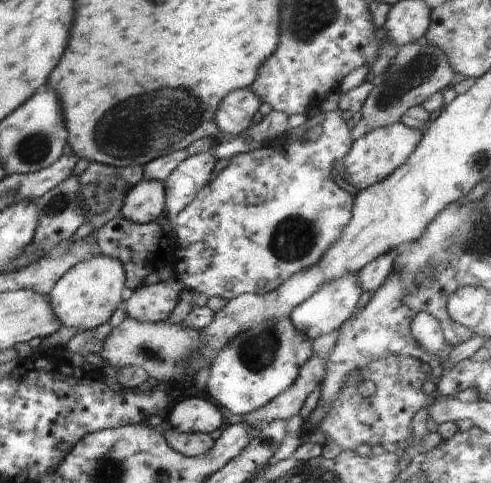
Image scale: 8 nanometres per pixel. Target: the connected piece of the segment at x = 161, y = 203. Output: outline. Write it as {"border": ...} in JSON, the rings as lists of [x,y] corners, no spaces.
{"border":[[[142,179],[125,193],[121,216],[135,223],[148,224],[166,215],[165,181]]]}

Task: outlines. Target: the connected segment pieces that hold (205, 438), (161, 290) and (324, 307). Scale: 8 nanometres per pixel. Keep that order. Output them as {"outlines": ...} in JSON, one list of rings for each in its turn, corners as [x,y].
{"outlines":[[[[167,427],[162,429],[162,433],[166,442],[176,452],[187,457],[201,457],[215,443],[210,433],[179,433]]],[[[174,276],[153,285],[142,285],[129,294],[120,304],[128,319],[141,323],[166,321],[176,308],[183,281]]],[[[344,274],[342,278],[323,285],[308,300],[296,306],[289,316],[293,325],[312,340],[338,330],[352,316],[364,290],[358,284],[356,274]]]]}

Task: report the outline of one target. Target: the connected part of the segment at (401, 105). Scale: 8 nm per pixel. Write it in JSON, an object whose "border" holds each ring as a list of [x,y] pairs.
{"border":[[[424,37],[402,45],[388,69],[392,70],[390,76],[382,84],[374,85],[356,119],[351,124],[350,134],[353,141],[377,128],[400,122],[401,116],[410,107],[422,105],[427,98],[436,92],[451,87],[455,74],[446,55],[439,48],[428,43]]]}

